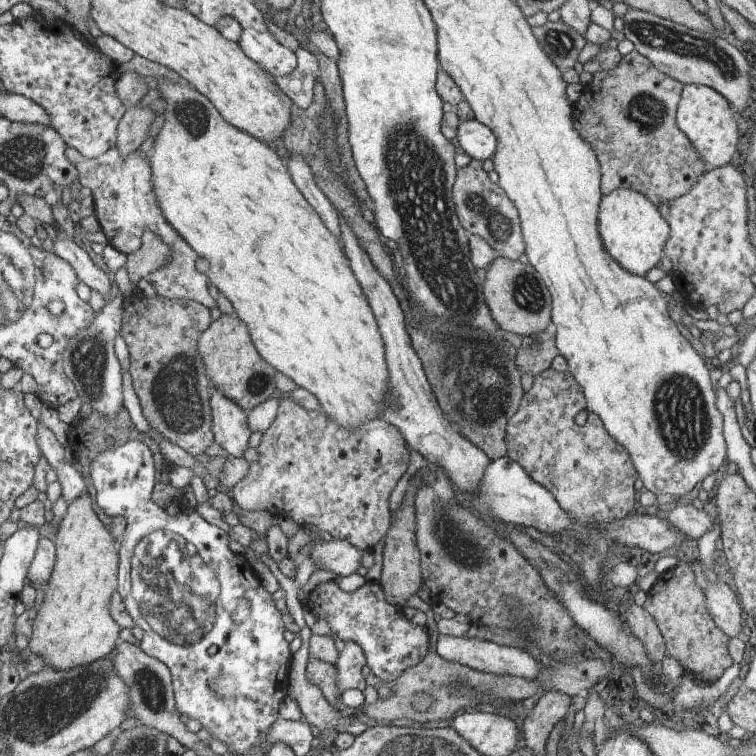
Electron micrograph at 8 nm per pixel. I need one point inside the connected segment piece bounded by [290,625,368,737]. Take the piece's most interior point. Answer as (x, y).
(315, 708)

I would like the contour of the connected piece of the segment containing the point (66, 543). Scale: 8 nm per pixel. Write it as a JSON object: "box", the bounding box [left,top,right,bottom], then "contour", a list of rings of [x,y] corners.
{"box":[28,492,120,670],"contour":[[[82,492],[67,506],[56,536],[56,568],[33,624],[28,652],[38,654],[56,670],[92,664],[114,653],[120,626],[112,615],[118,554],[114,534],[94,512],[92,495]]]}

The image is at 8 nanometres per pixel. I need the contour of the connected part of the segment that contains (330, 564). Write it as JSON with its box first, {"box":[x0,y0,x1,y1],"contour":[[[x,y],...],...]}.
{"box":[309,539,362,576],"contour":[[[332,539],[314,544],[309,557],[316,563],[317,570],[332,571],[336,576],[349,576],[360,568],[362,553],[351,542]]]}

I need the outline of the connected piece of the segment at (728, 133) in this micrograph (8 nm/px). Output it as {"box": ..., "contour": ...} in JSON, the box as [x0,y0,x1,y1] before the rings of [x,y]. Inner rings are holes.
{"box":[677,83,738,170],"contour":[[[696,83],[685,85],[681,94],[680,107],[677,109],[677,125],[688,135],[703,161],[709,164],[709,170],[730,164],[738,148],[738,128],[728,101],[725,95],[713,87]]]}

